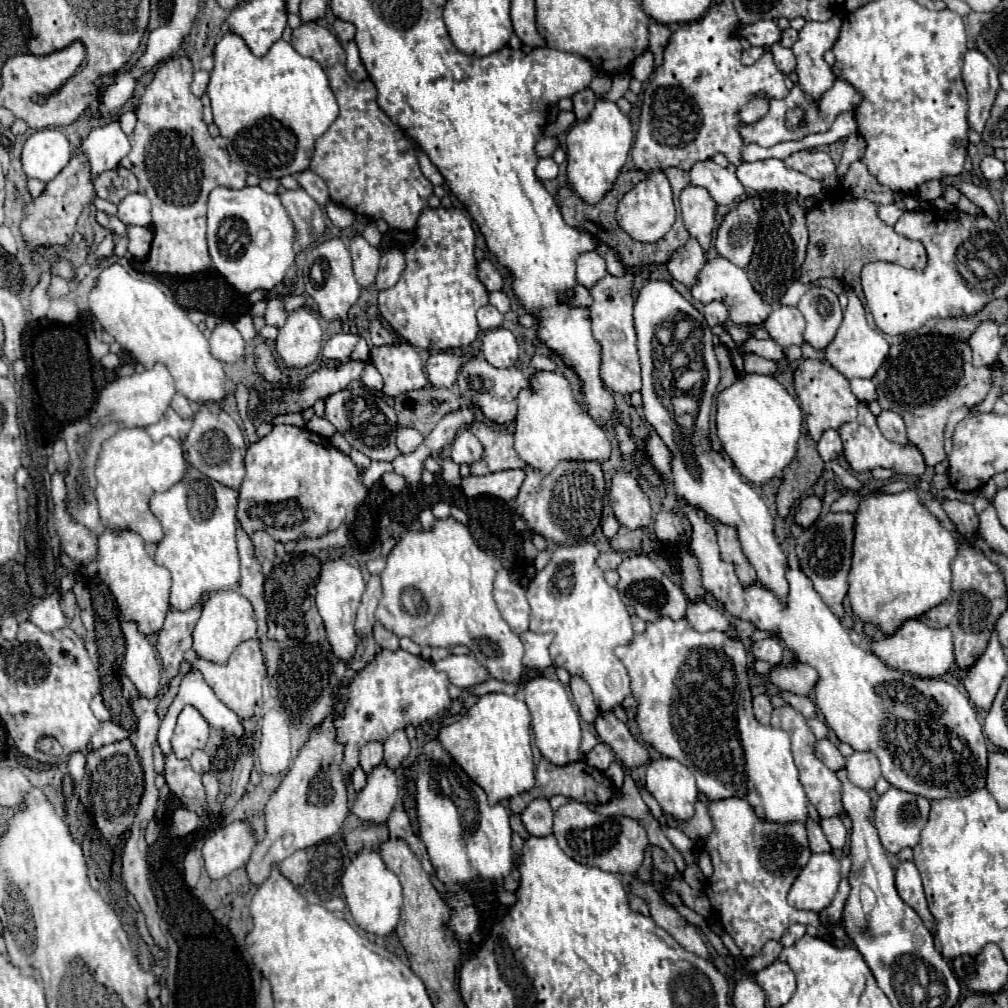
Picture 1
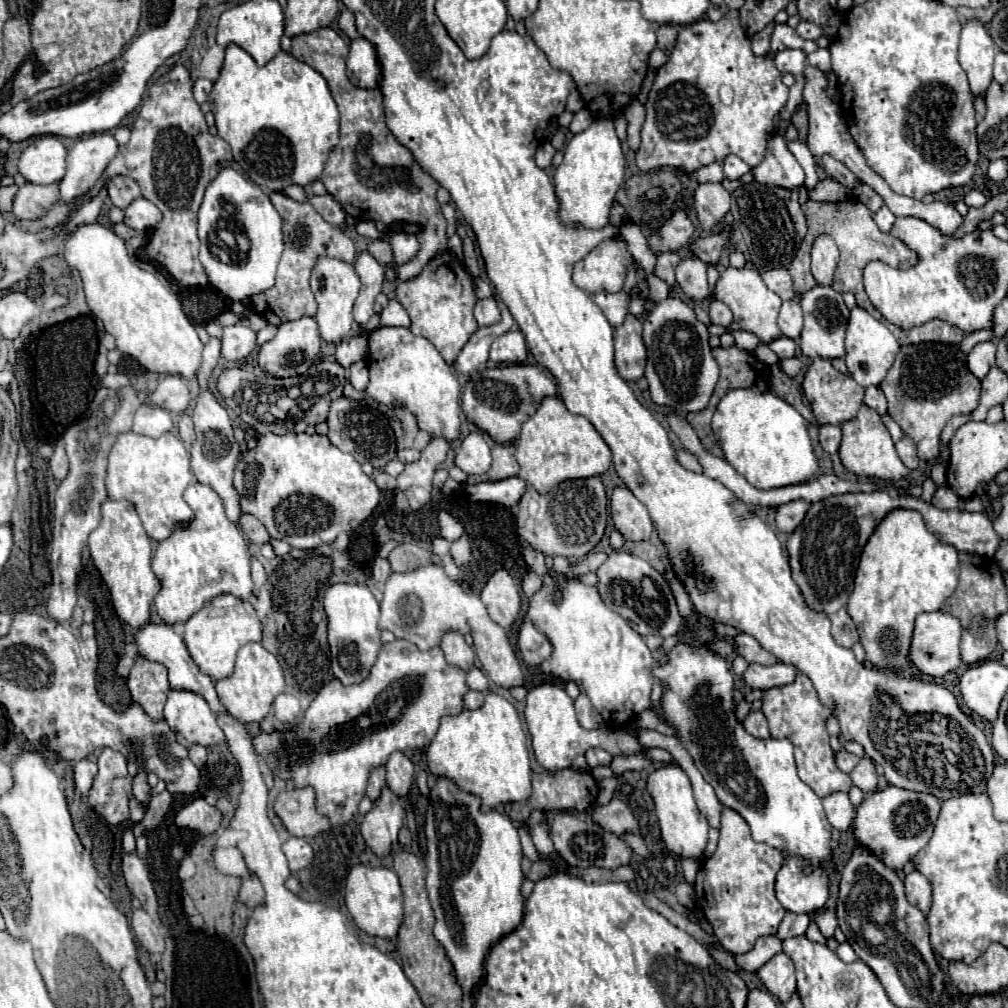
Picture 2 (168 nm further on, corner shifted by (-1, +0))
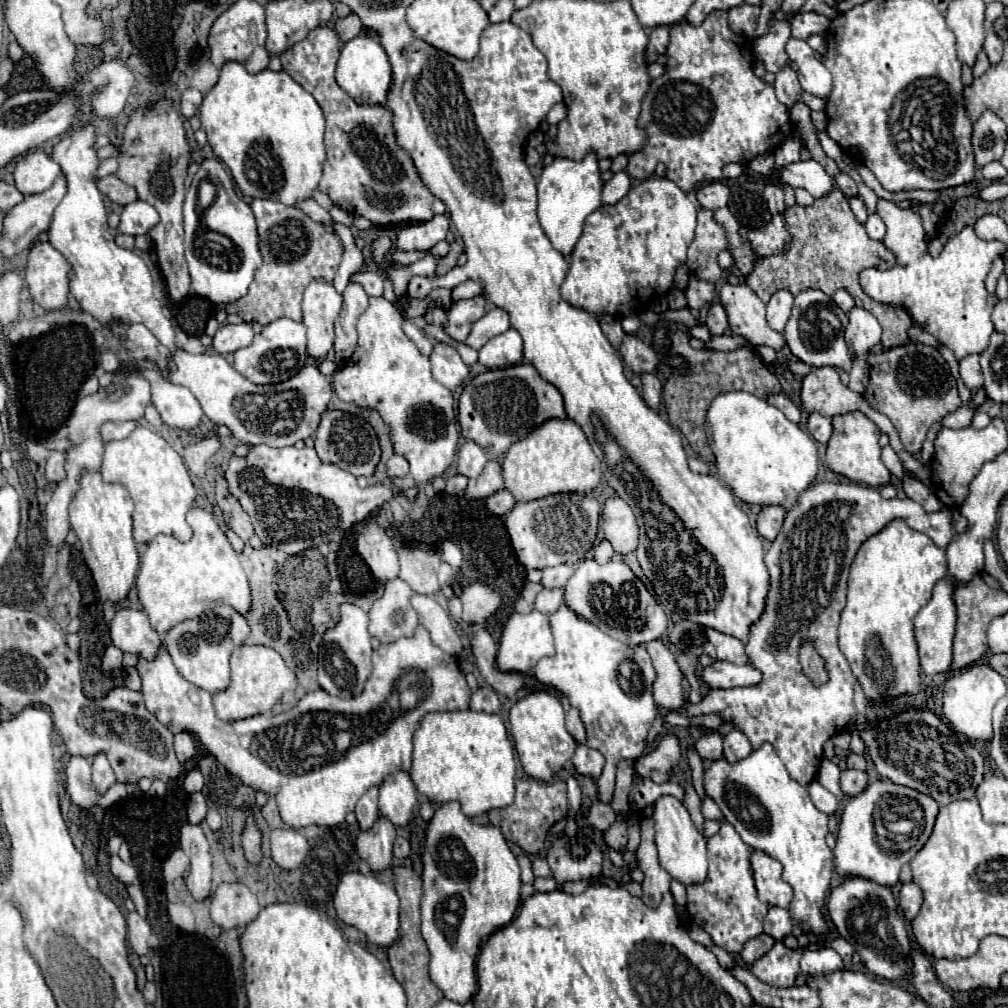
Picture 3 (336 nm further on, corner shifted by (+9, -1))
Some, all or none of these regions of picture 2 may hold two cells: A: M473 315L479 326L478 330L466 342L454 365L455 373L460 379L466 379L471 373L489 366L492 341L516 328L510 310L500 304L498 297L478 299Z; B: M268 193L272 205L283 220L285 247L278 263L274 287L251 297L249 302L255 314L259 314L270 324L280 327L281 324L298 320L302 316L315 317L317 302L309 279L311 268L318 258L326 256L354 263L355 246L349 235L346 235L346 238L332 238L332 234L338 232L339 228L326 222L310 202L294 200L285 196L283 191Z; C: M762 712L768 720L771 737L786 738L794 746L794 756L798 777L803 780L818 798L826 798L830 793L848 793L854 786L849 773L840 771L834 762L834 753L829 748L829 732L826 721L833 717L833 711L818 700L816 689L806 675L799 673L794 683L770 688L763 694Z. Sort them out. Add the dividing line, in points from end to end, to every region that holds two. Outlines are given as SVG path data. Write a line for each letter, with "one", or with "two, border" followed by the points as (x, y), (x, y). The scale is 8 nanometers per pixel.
A: two, border (500, 304), (500, 318), (497, 322), (479, 327)
B: one
C: one

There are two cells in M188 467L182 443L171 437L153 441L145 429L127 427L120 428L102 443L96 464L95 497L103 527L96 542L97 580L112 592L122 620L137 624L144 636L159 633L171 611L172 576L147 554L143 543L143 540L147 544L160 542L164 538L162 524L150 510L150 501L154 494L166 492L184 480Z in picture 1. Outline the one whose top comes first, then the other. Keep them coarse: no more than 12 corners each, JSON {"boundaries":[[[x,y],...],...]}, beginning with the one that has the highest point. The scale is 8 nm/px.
{"boundaries":[[[120,428],[102,443],[102,527],[164,538],[154,494],[184,480],[183,445]],[[129,529],[97,536],[97,580],[144,636],[171,611],[172,576]]]}

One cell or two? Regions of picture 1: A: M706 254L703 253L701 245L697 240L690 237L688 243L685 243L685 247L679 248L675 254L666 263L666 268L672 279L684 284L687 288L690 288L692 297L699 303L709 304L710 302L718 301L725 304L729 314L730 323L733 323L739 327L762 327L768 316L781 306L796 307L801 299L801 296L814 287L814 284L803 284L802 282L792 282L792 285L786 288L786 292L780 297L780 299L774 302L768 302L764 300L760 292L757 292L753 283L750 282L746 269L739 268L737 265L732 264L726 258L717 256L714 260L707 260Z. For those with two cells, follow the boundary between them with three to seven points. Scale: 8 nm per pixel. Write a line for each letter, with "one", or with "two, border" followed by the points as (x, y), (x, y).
A: two, border (706, 259), (696, 282), (691, 288)

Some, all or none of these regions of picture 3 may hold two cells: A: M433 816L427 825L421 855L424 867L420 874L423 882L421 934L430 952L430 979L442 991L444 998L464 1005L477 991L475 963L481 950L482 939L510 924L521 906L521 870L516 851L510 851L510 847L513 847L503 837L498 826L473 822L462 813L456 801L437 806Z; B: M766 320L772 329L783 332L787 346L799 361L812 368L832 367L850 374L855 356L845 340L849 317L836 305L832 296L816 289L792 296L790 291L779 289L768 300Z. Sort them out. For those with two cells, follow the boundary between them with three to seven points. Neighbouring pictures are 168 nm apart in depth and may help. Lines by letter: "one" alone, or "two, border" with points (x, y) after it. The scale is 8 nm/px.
A: one
B: two, border (795, 296), (790, 316), (785, 323), (783, 332)

